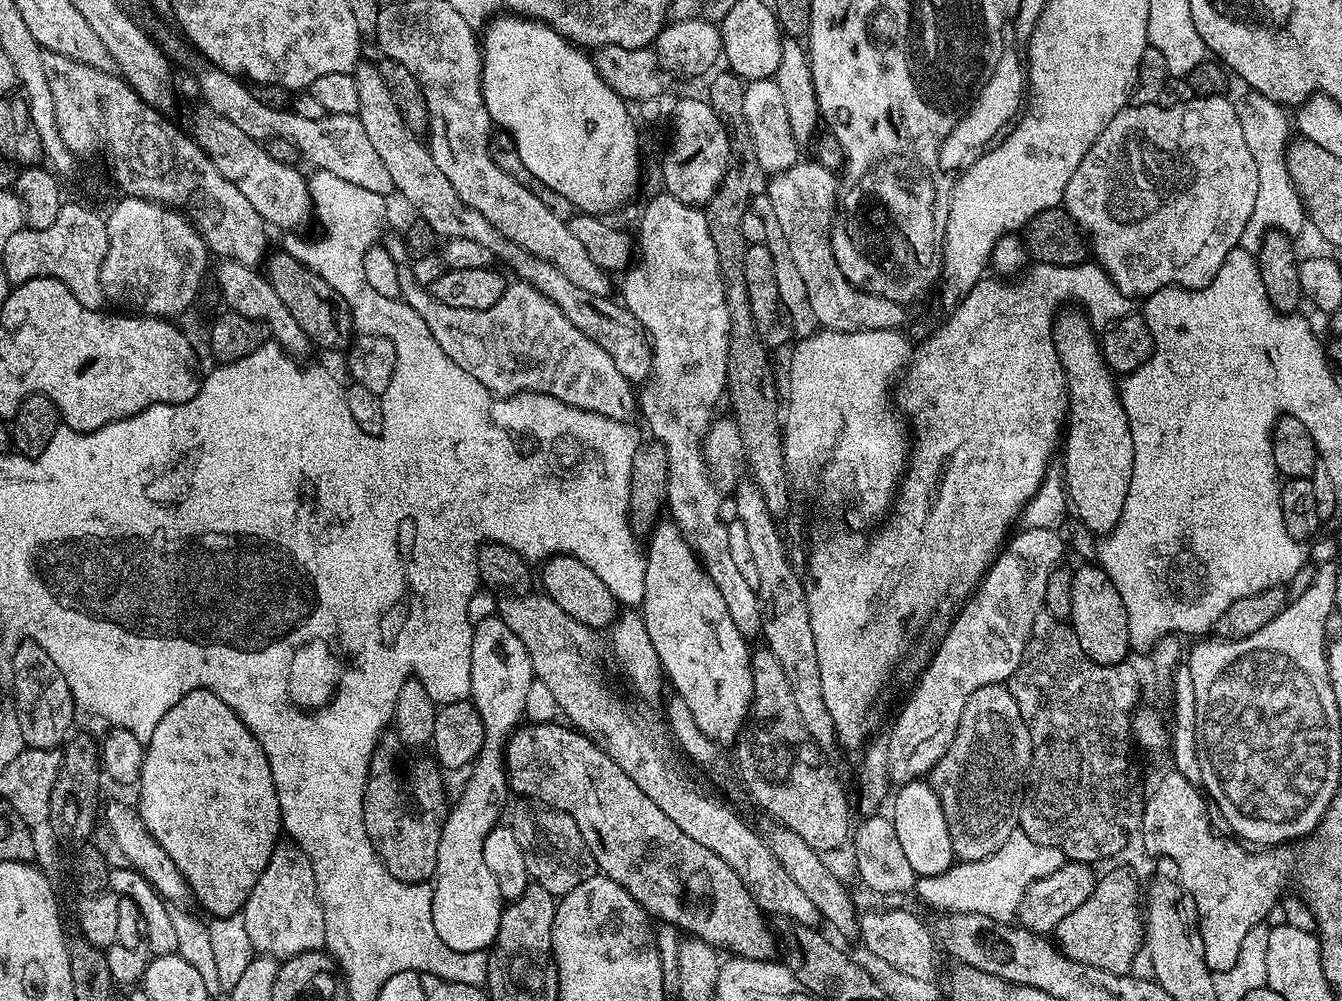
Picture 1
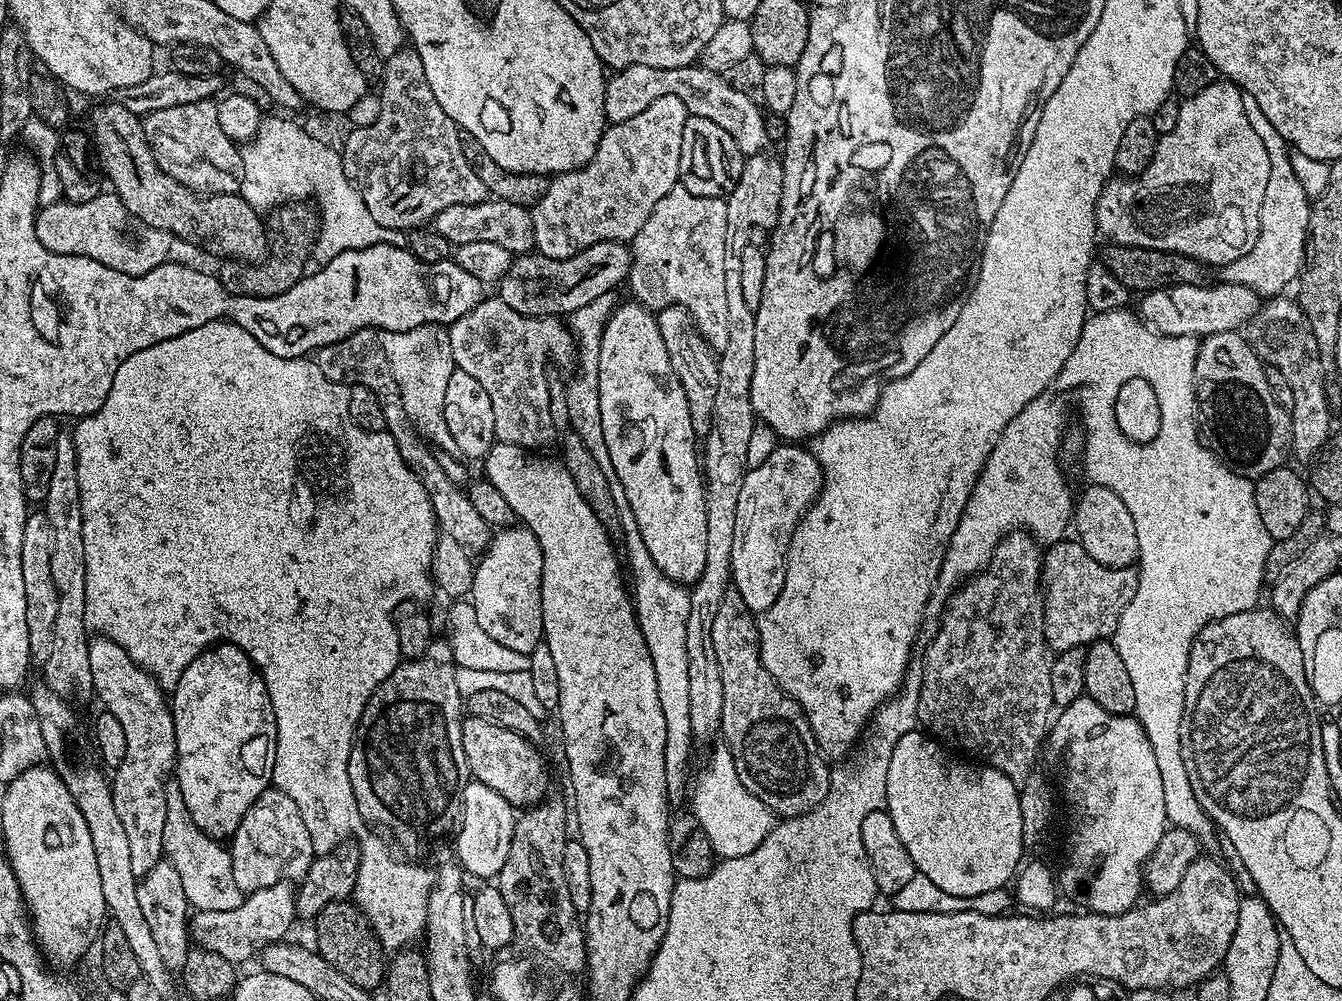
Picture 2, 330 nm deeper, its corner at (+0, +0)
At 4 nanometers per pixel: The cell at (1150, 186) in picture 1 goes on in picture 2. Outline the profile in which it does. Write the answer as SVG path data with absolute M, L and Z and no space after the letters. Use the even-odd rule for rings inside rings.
M1217 82L1206 86L1206 90L1187 97L1178 110L1178 122L1174 125L1174 130L1163 133L1157 139L1154 158L1150 162L1150 166L1146 166L1146 170L1142 170L1136 176L1121 175L1119 178L1109 180L1104 185L1102 194L1096 203L1096 227L1099 235L1101 237L1109 236L1107 239L1113 244L1186 254L1205 266L1211 266L1211 264L1223 266L1242 258L1242 254L1250 254L1254 242L1258 242L1262 198L1266 198L1266 181L1270 179L1270 154L1266 154L1266 146L1262 146L1262 138L1258 138L1254 126L1250 126L1250 118L1246 118L1246 106L1242 106L1244 95L1245 93L1241 92L1234 83Z

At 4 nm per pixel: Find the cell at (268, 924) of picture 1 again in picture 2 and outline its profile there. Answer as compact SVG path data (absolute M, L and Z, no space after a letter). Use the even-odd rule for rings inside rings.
M269 786L252 803L250 810L246 810L246 818L238 822L238 830L230 837L230 851L234 882L238 882L246 894L275 884L303 880L314 859L310 830L306 830L306 822L302 822L294 798L280 786Z

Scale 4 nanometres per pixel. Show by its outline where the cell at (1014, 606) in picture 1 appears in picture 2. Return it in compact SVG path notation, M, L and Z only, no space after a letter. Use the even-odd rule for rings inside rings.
M1071 539L1057 540L1043 553L1044 633L1053 653L1109 639L1123 610L1134 598L1140 581L1135 567L1102 566L1102 562L1094 562L1084 547Z

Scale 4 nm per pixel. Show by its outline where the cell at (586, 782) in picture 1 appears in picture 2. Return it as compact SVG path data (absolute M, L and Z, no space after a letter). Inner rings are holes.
M471 714L463 717L462 754L466 754L466 766L472 780L490 786L490 790L502 794L513 809L524 810L545 799L548 788L548 764L533 741L527 740L512 728L504 728L492 720Z

